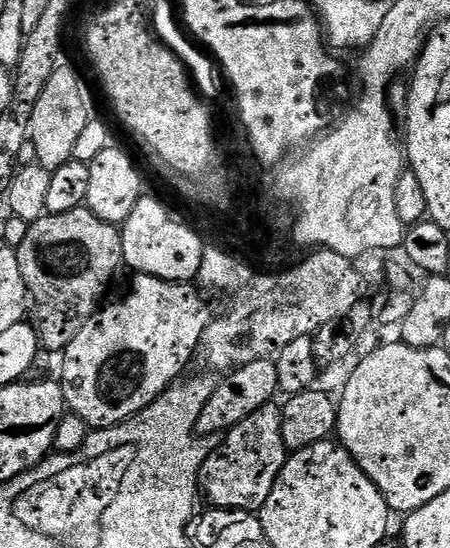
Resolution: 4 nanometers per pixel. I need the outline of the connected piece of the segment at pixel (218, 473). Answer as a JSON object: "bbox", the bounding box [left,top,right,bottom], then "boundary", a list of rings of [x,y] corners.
{"bbox":[200,405,288,512],"boundary":[[[267,405],[256,409],[256,413],[240,421],[240,425],[225,432],[224,442],[208,456],[200,476],[204,499],[210,502],[211,508],[253,512],[268,501],[268,493],[272,493],[272,485],[288,458],[284,437],[280,433],[281,420],[281,410]]]}

